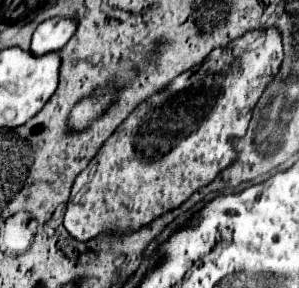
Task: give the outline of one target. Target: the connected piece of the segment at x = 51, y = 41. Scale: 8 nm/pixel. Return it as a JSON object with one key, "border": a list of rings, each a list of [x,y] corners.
{"border":[[[52,17],[38,25],[32,37],[32,53],[44,55],[50,51],[60,51],[66,41],[76,33],[76,19],[74,17]]]}

